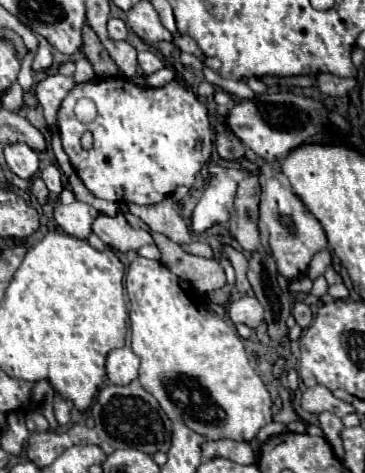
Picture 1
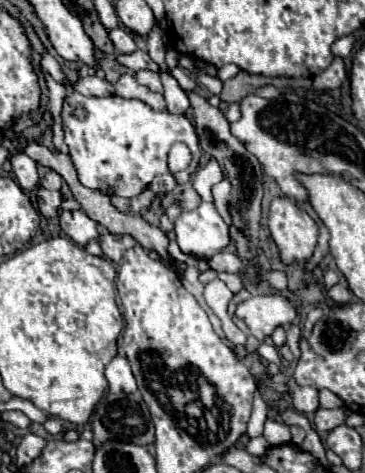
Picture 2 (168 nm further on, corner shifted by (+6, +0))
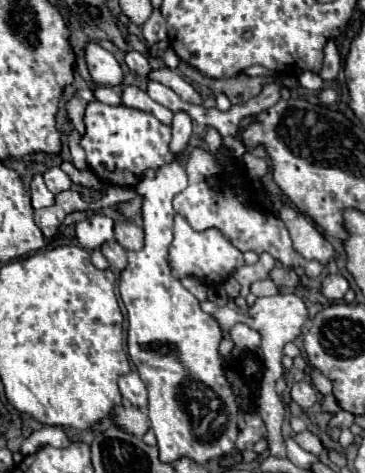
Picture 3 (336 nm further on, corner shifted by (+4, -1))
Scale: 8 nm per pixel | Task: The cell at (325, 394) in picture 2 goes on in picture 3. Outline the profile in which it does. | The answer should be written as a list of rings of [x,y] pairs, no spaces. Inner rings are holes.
[[[312,371],[310,373],[310,377],[312,377],[312,383],[314,383],[314,387],[322,393],[322,395],[330,395],[332,393],[332,383],[330,383],[330,379],[326,377],[326,375],[322,375],[320,371]]]

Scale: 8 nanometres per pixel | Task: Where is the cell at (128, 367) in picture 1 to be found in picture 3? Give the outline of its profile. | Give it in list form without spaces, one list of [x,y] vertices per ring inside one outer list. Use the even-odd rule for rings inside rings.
[[[130,371],[128,375],[120,377],[118,381],[120,385],[120,393],[126,401],[130,401],[130,405],[138,407],[138,409],[146,409],[148,405],[148,391],[146,391],[146,385],[142,383],[140,375],[136,371]]]

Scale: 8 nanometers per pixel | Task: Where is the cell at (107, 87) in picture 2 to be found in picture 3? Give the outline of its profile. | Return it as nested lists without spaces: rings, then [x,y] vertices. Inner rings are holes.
[[[98,87],[98,89],[94,91],[94,95],[96,95],[98,101],[102,101],[102,103],[106,103],[106,105],[122,105],[120,95],[118,95],[112,87]]]

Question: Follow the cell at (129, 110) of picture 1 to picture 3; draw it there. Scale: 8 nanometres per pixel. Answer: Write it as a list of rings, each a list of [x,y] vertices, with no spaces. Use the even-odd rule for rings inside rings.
[[[92,101],[86,107],[84,123],[86,135],[80,143],[86,151],[88,165],[108,185],[134,187],[146,169],[158,169],[160,165],[172,161],[172,153],[168,149],[172,129],[168,125],[160,125],[160,121],[156,121],[156,117],[150,113],[130,109],[126,105],[112,107],[100,101]]]

